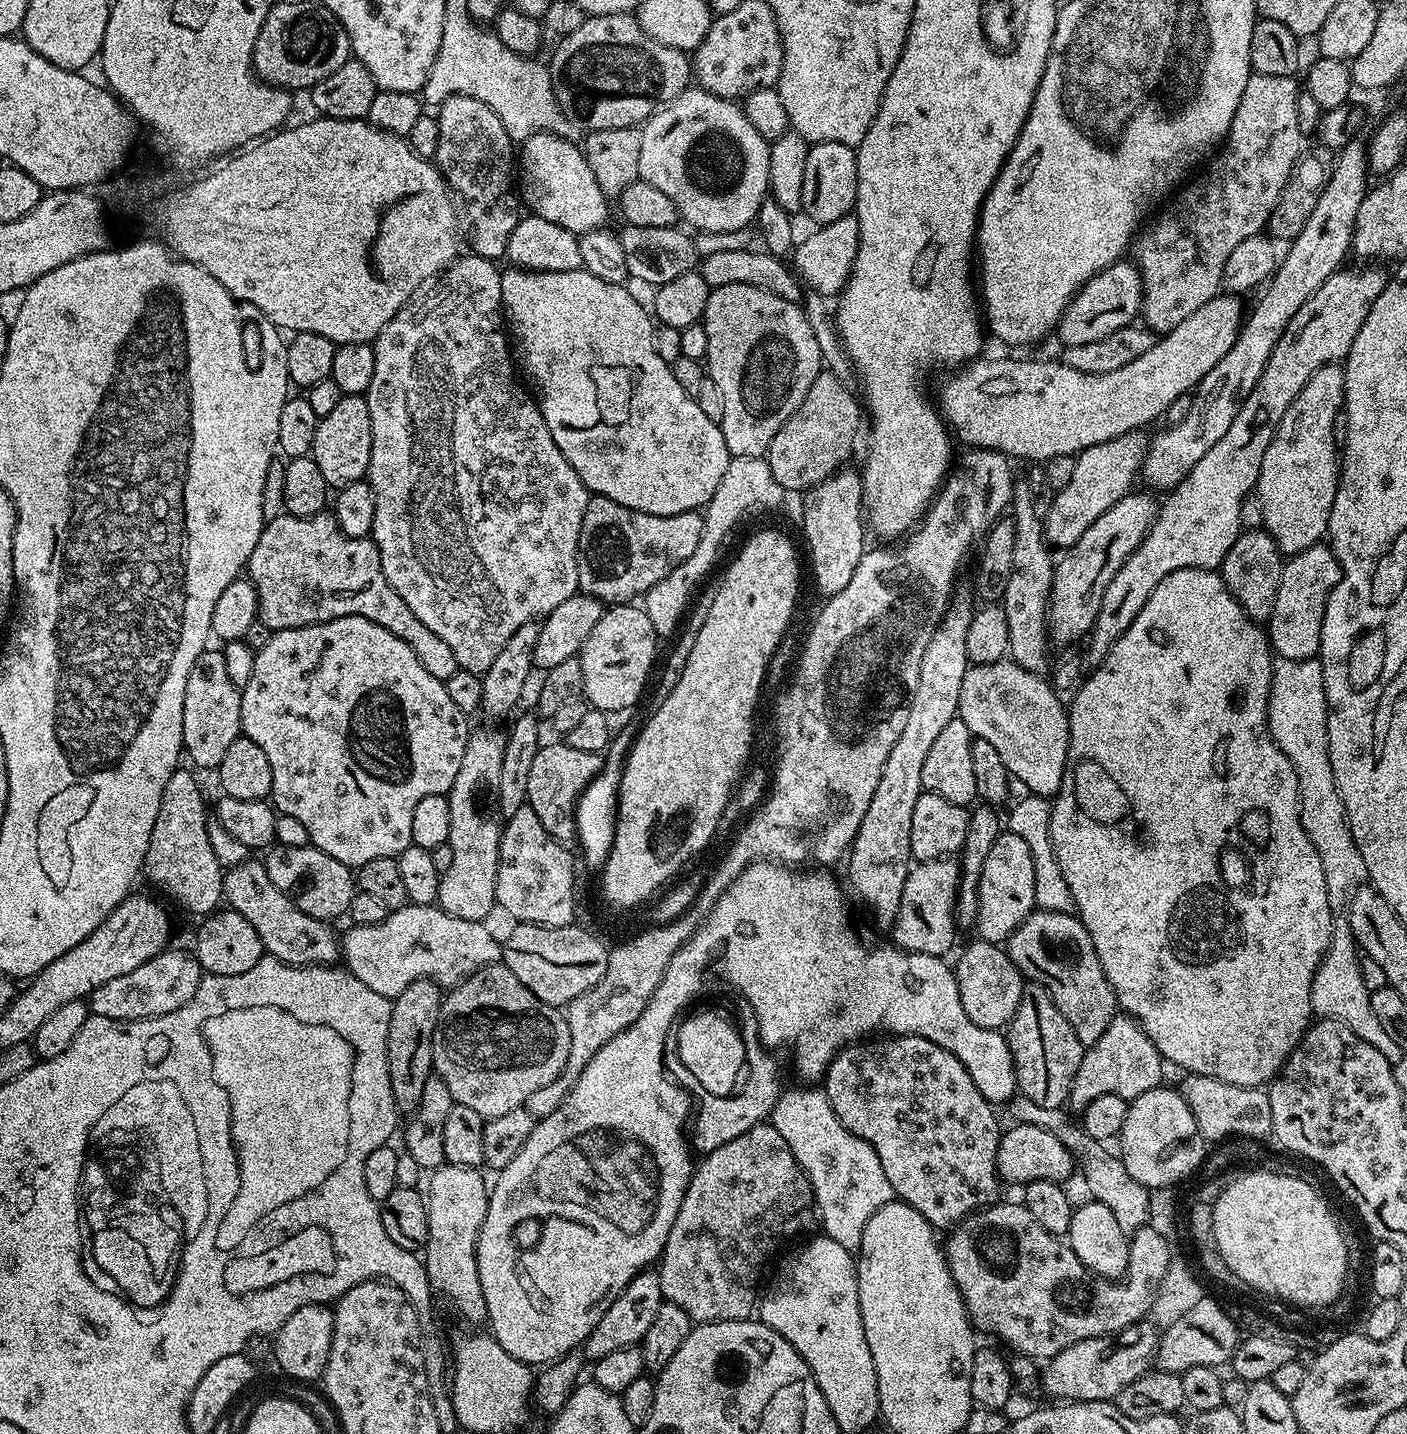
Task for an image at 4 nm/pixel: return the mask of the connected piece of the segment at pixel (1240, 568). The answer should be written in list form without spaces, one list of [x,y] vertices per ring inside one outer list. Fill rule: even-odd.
[[[1244,530],[1230,546],[1230,554],[1220,563],[1219,574],[1230,594],[1251,620],[1267,622],[1274,614],[1274,598],[1278,598],[1278,582],[1282,578],[1284,560],[1274,538],[1263,530]]]

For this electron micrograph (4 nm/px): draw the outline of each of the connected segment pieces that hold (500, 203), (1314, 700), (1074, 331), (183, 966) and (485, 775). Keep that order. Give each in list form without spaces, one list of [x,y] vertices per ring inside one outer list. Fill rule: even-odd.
[[[469,96],[446,98],[438,105],[435,117],[438,122],[438,150],[434,163],[444,175],[453,197],[462,205],[463,215],[465,212],[472,223],[471,251],[487,260],[499,261],[499,256],[501,259],[507,253],[510,234],[514,234],[514,226],[518,226],[522,215],[522,200],[514,183],[514,150],[512,154],[514,141],[510,134],[506,134],[502,118],[498,118],[498,114],[494,114],[494,110],[486,106],[486,102],[478,102],[478,98]]]
[[[1276,656],[1272,661],[1272,685],[1268,695],[1268,732],[1290,758],[1300,787],[1300,821],[1322,858],[1328,898],[1343,901],[1368,880],[1366,862],[1354,842],[1344,817],[1344,804],[1334,782],[1328,749],[1328,703],[1319,659],[1295,660]]]
[[[1121,258],[1102,270],[1094,278],[1084,283],[1080,291],[1073,296],[1066,310],[1060,315],[1058,333],[1061,345],[1083,346],[1085,342],[1098,342],[1098,338],[1106,338],[1106,334],[1114,334],[1114,330],[1122,330],[1133,323],[1132,320],[1141,315],[1144,303],[1142,278],[1135,263]]]
[[[169,946],[154,958],[142,962],[130,974],[121,974],[106,982],[106,986],[98,986],[86,997],[88,1011],[93,1016],[114,1018],[115,1020],[149,1020],[162,1014],[170,1014],[190,998],[198,990],[202,979],[202,969],[191,951],[183,952],[180,948]]]
[[[473,727],[468,733],[462,766],[447,792],[450,806],[448,845],[454,854],[450,866],[440,874],[436,904],[454,918],[487,921],[496,903],[496,879],[500,861],[502,817],[496,807],[498,774],[502,771],[502,754],[506,754],[506,735],[492,728]]]

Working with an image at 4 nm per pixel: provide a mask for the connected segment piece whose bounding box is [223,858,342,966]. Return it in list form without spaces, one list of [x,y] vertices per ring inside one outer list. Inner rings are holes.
[[[250,858],[238,866],[227,869],[224,875],[223,899],[233,912],[242,914],[250,926],[254,926],[258,938],[262,938],[262,946],[267,955],[278,958],[287,964],[318,964],[332,966],[341,959],[342,940],[332,929],[331,923],[310,918],[310,914],[302,914],[274,882],[270,882],[270,874],[266,874],[263,863],[259,859]]]

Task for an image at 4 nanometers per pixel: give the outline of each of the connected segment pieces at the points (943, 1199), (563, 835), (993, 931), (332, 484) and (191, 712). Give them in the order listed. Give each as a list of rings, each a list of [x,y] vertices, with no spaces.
[[[892,1036],[853,1042],[840,1049],[828,1064],[822,1091],[828,1096],[830,1106],[834,1106],[838,1122],[842,1122],[850,1134],[858,1134],[858,1138],[874,1146],[874,1154],[878,1154],[878,1162],[882,1162],[882,1170],[886,1170],[893,1193],[918,1210],[933,1229],[951,1230],[965,1216],[1001,1199],[1002,1181],[996,1171],[996,1155],[1002,1127],[996,1121],[997,1109],[981,1094],[978,1086],[974,1086],[967,1066],[951,1048],[930,1042],[926,1036]]]
[[[567,742],[545,743],[538,750],[538,754],[534,754],[534,762],[530,765],[530,778],[526,781],[527,803],[534,810],[534,814],[538,814],[538,822],[546,826],[548,833],[558,843],[565,846],[577,843],[576,804],[588,783],[600,772],[601,765],[601,753],[574,750],[574,746]]]
[[[1001,831],[998,842],[994,842],[990,855],[982,865],[982,878],[978,882],[975,935],[991,944],[1003,945],[1035,908],[1034,862],[1030,858],[1030,849],[1023,838],[1018,838],[1018,834]]]
[[[343,396],[330,414],[320,417],[314,430],[314,446],[311,457],[318,462],[322,478],[326,478],[329,489],[339,490],[350,482],[358,482],[368,475],[370,450],[372,449],[372,427],[370,406],[364,396]]]
[[[206,650],[198,654],[194,666],[190,670],[190,678],[186,678],[186,698],[182,698],[182,738],[184,739],[183,751],[200,768],[219,769],[230,742],[234,742],[242,735],[240,719],[242,718],[242,702],[240,701],[241,689],[234,682],[230,682],[230,673],[226,671],[226,658],[223,651]]]

